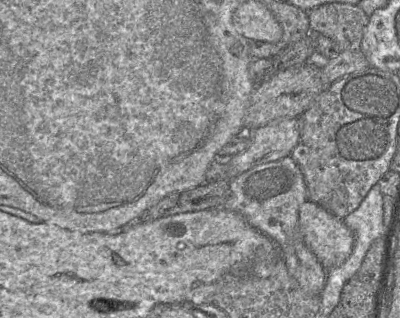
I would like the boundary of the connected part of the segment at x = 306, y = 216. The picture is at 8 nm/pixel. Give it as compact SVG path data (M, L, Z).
M309 199L299 208L299 229L303 241L326 271L340 266L353 252L354 234L344 219Z

